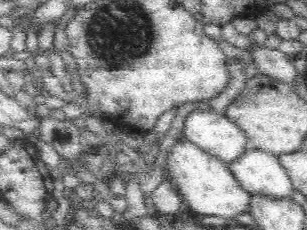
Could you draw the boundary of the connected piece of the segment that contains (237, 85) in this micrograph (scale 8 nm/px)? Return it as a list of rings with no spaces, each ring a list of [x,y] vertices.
[[[218,39],[219,46],[227,57],[227,69],[229,71],[229,84],[224,92],[217,94],[208,101],[209,112],[215,115],[226,115],[225,110],[231,106],[231,102],[245,90],[247,80],[256,75],[256,64],[251,52],[239,49],[228,43],[225,39]]]

